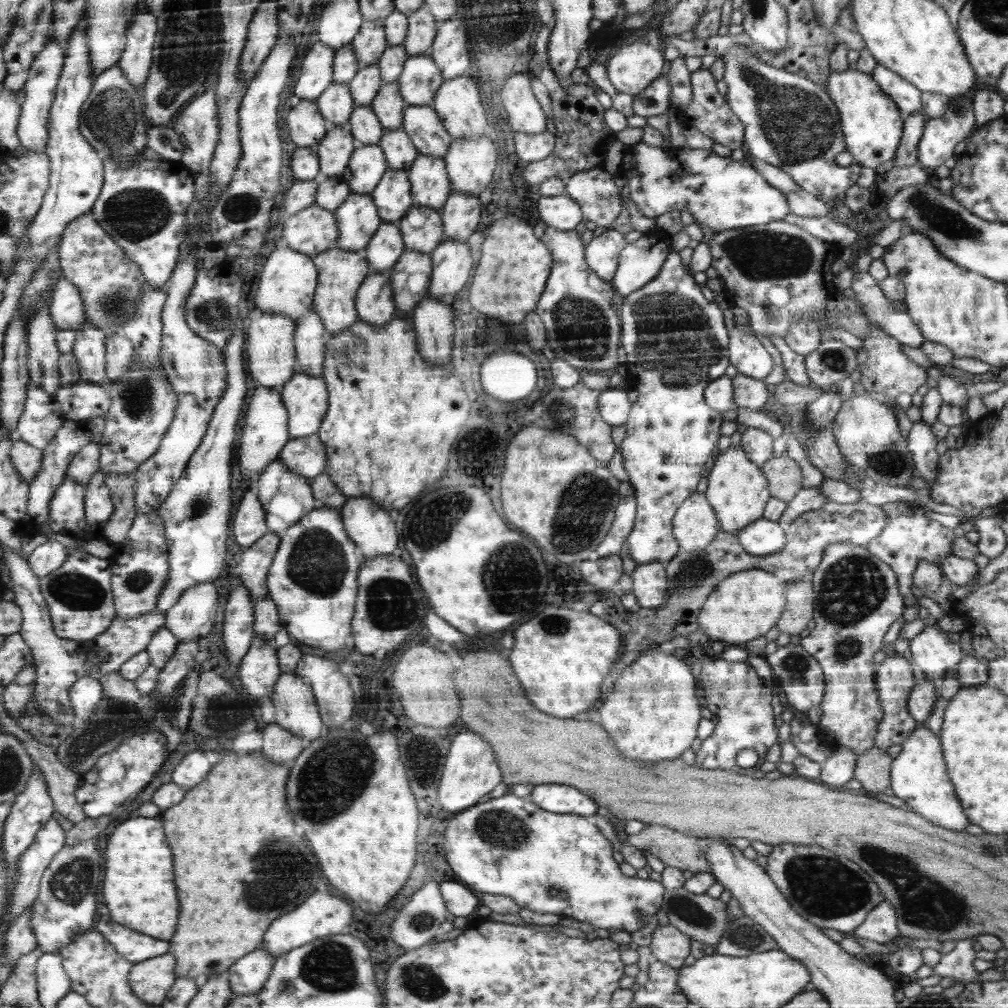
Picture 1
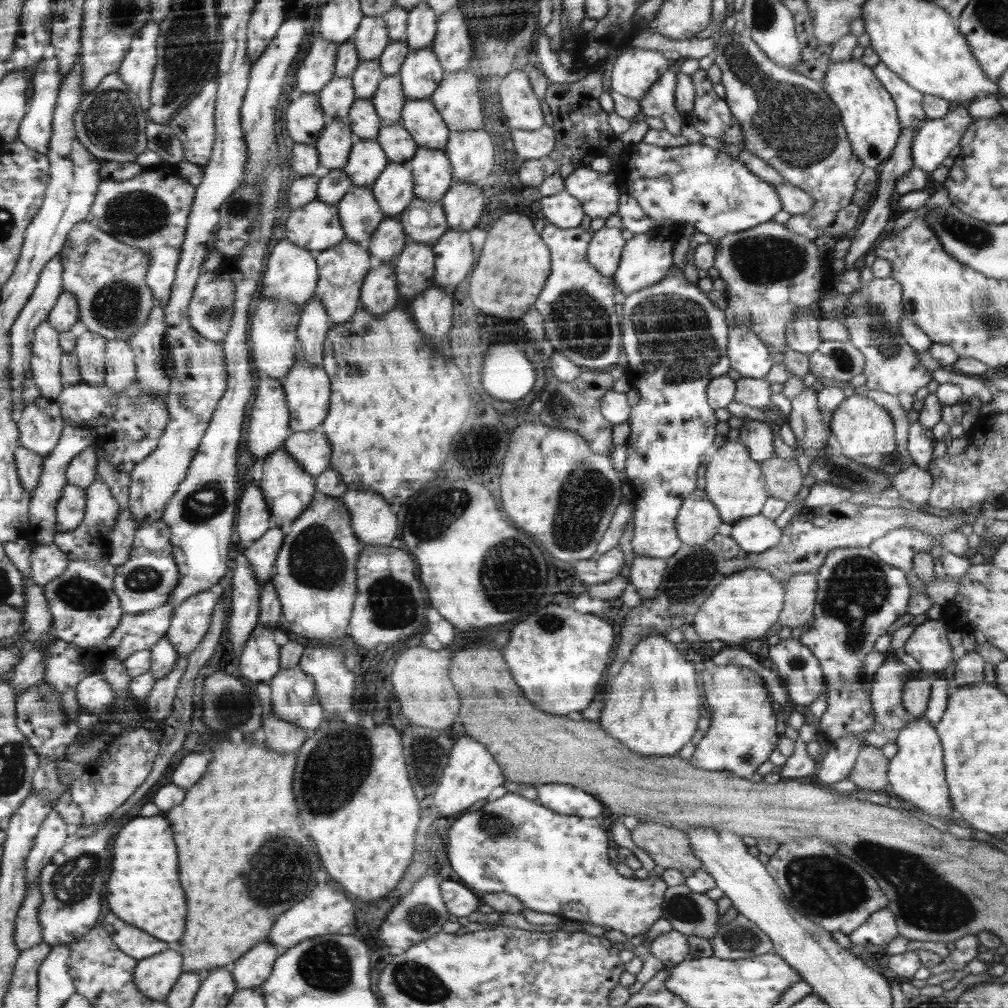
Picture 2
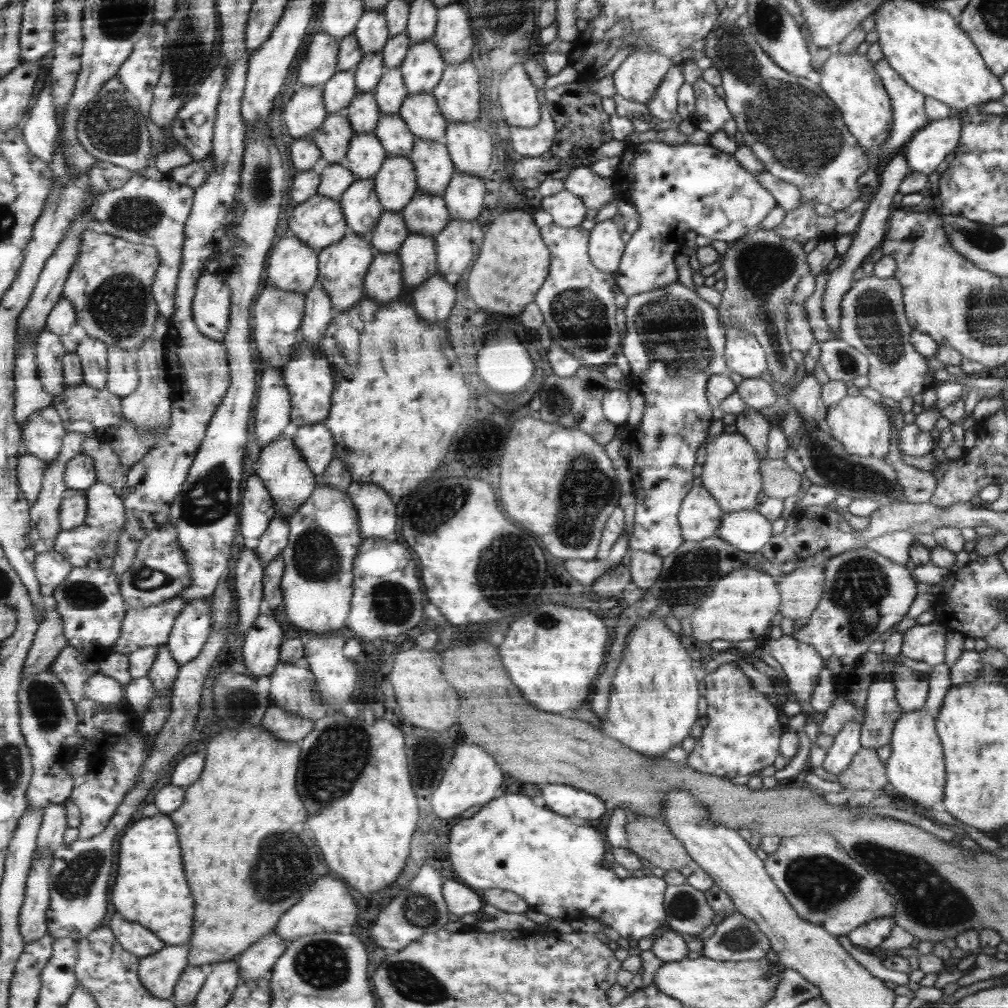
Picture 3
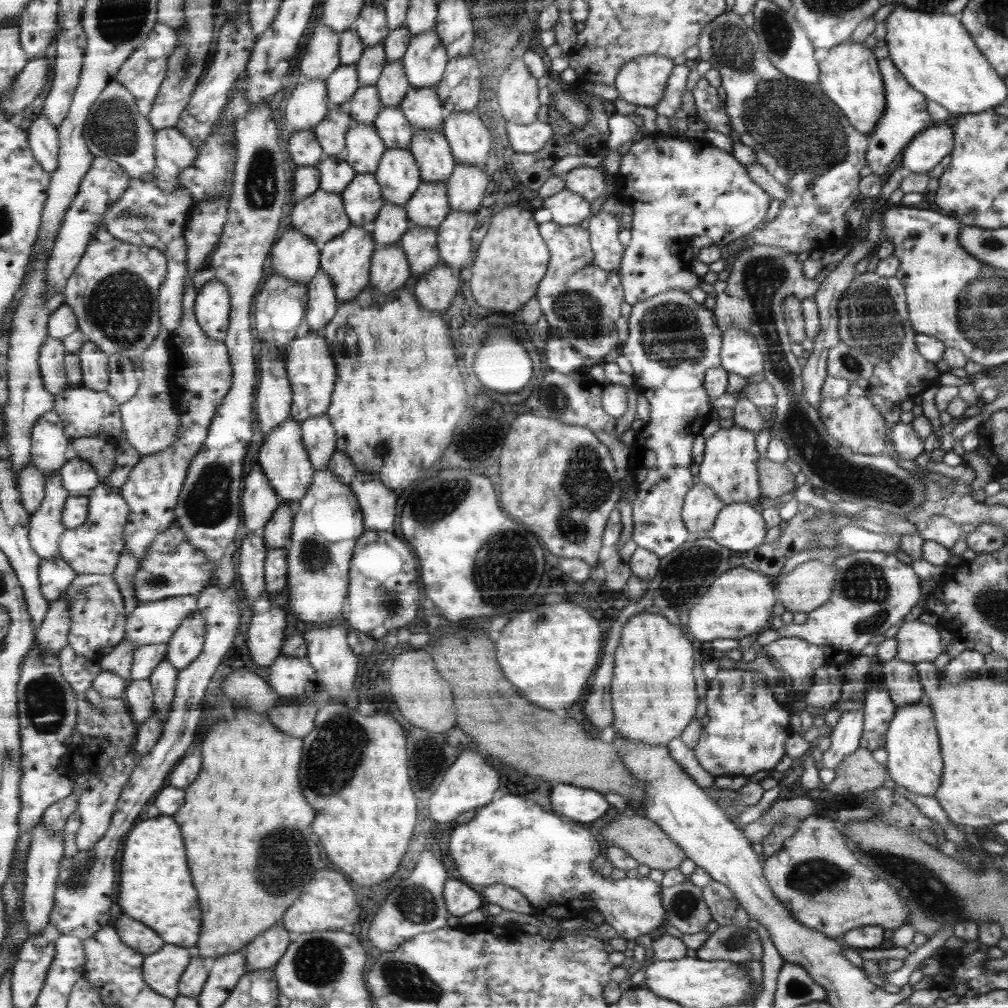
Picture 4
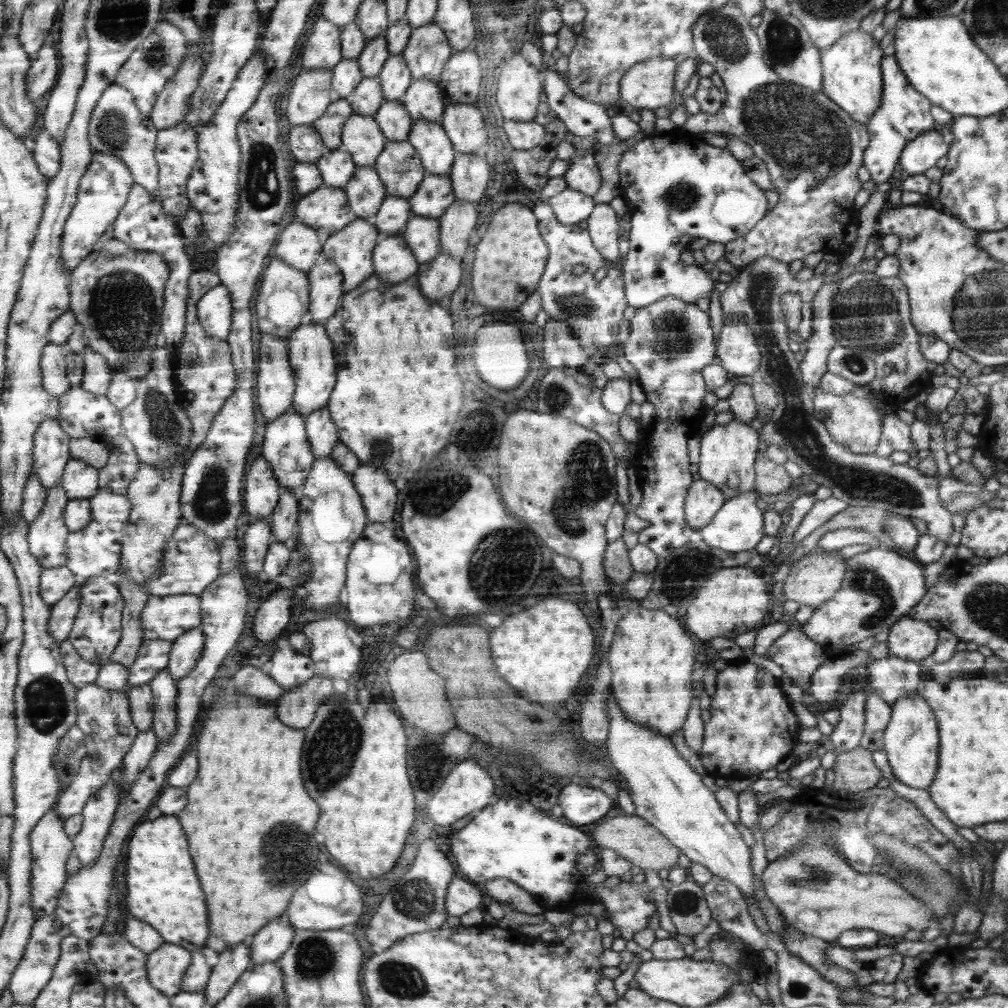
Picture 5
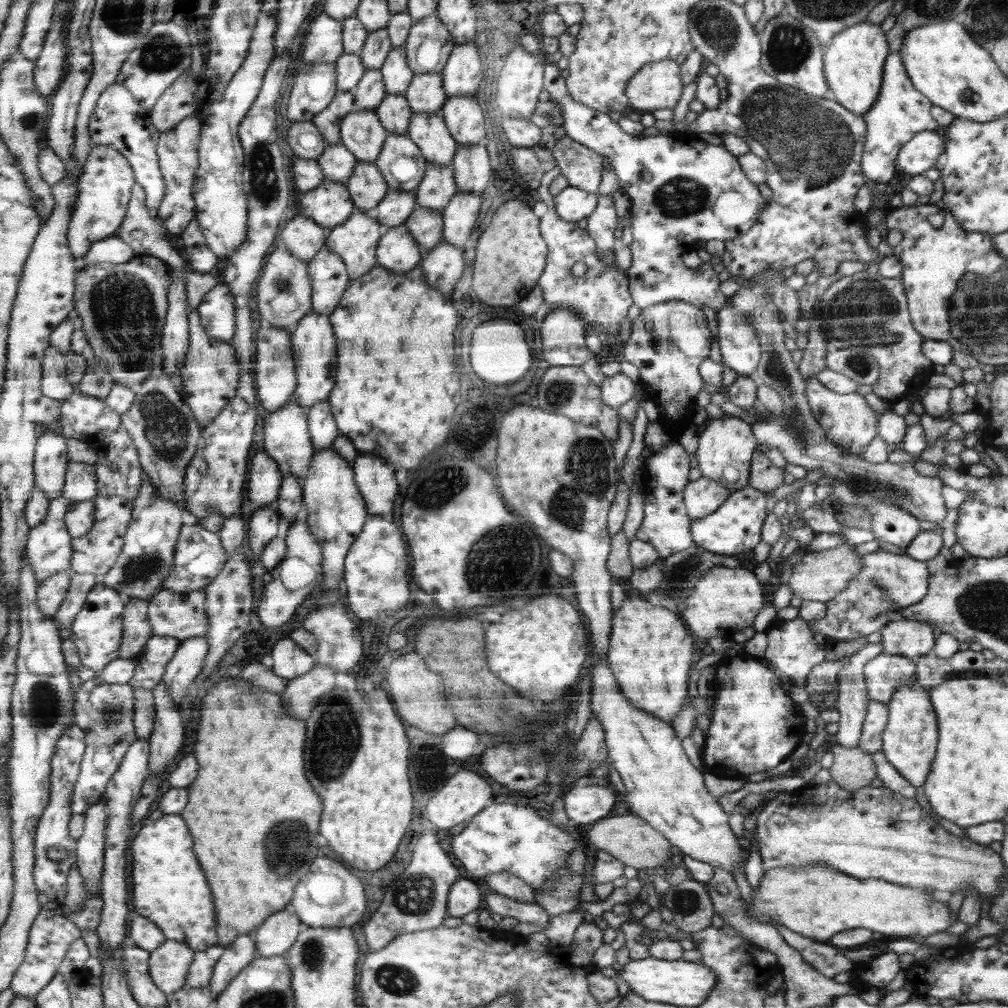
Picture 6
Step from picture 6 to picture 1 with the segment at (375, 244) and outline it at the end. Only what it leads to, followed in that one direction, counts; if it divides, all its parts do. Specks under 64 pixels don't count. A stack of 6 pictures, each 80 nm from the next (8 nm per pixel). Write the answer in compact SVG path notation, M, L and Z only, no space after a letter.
M334 247L312 257L313 263L319 271L319 286L313 296L313 306L314 311L318 312L318 316L324 323L325 333L323 336L326 340L336 333L351 328L358 321L355 296L368 274L368 264L366 264L364 253L365 249L352 252Z

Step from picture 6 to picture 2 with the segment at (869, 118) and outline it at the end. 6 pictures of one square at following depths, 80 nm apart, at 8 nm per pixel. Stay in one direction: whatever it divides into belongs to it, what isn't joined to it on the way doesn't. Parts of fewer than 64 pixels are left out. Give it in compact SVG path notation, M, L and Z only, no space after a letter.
M882 61L871 69L895 101L901 120L901 132L906 127L920 129L922 125L926 124L928 118L923 109L923 91L916 90L916 87L900 78L900 75L897 75Z

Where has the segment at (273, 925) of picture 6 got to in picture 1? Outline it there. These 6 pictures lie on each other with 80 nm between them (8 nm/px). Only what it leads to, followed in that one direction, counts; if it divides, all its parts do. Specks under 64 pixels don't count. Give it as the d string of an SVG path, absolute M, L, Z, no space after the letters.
M260 947L240 958L229 969L231 974L232 998L238 994L256 994L271 976L274 968L274 955L266 947Z

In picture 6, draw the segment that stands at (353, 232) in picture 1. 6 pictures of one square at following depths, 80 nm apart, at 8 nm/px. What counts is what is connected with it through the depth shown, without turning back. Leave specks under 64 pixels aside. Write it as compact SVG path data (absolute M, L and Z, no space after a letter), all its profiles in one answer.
M359 160L345 186L355 202L355 209L368 212L373 212L390 190L387 175L381 172L374 162Z

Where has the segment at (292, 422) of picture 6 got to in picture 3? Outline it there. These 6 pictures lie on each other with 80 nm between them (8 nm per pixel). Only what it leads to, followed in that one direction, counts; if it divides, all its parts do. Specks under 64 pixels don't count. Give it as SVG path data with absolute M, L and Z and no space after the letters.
M284 433L270 445L262 447L259 460L259 477L264 480L266 490L269 490L270 498L277 510L275 516L290 519L314 492L317 485L316 474L310 469L307 460L304 460L298 445L294 443L294 436L286 437Z

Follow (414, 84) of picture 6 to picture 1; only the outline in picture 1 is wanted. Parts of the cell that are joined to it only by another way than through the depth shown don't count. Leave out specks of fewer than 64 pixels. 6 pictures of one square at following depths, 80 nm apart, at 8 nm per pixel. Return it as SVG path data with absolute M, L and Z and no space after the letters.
M407 105L403 116L403 129L419 149L419 154L432 154L444 158L455 138L446 132L432 105Z

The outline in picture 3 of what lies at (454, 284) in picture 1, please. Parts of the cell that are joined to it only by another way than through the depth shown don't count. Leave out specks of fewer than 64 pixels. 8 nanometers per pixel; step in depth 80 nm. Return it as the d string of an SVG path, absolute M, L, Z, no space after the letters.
M450 220L446 228L435 236L438 244L438 271L451 284L456 284L472 262L472 226L474 222L470 220Z

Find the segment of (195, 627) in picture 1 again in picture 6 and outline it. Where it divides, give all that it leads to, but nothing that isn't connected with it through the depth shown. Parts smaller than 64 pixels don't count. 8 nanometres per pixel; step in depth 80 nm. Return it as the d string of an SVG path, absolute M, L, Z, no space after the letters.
M195 636L181 640L179 649L168 664L162 681L166 684L168 694L172 702L177 704L178 710L181 710L182 700L194 684L196 676L202 672L208 650L208 643L204 637Z

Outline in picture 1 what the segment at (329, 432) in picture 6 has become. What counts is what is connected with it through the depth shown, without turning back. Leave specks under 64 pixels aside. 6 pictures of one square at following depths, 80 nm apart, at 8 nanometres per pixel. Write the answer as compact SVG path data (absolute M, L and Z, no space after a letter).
M318 433L292 438L284 445L279 458L288 464L290 471L304 475L309 481L322 474L326 466L325 446Z

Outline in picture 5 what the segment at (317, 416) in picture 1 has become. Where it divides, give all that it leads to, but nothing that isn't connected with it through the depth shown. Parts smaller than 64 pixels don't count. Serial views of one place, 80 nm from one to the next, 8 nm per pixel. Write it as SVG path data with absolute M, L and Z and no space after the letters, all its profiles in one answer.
M306 319L299 329L296 329L288 338L289 361L295 376L295 391L291 402L291 409L302 415L308 415L315 410L327 406L332 394L337 376L334 345L322 323L314 323Z

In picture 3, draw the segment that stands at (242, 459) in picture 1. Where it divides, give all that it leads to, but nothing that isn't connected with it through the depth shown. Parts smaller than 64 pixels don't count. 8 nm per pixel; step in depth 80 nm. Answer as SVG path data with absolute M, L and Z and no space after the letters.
M262 364L261 373L254 426L256 442L262 448L274 442L290 424L291 402L280 367Z

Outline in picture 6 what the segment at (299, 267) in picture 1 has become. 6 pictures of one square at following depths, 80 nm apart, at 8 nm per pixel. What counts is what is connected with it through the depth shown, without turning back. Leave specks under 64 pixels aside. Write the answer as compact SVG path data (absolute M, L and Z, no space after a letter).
M298 214L282 225L277 242L300 261L309 263L326 246L326 233L320 224Z

